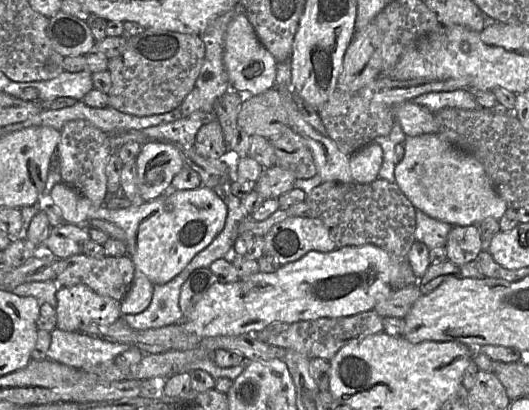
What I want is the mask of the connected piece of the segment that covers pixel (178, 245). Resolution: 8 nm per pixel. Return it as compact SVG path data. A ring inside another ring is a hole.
M64 182L57 183L49 193L50 205L56 208L65 223L89 228L91 219L109 221L125 233L127 255L135 269L143 273L153 285L161 285L176 277L222 231L227 206L213 189L200 186L192 190L175 191L161 195L140 205L111 210L96 207L89 199Z

